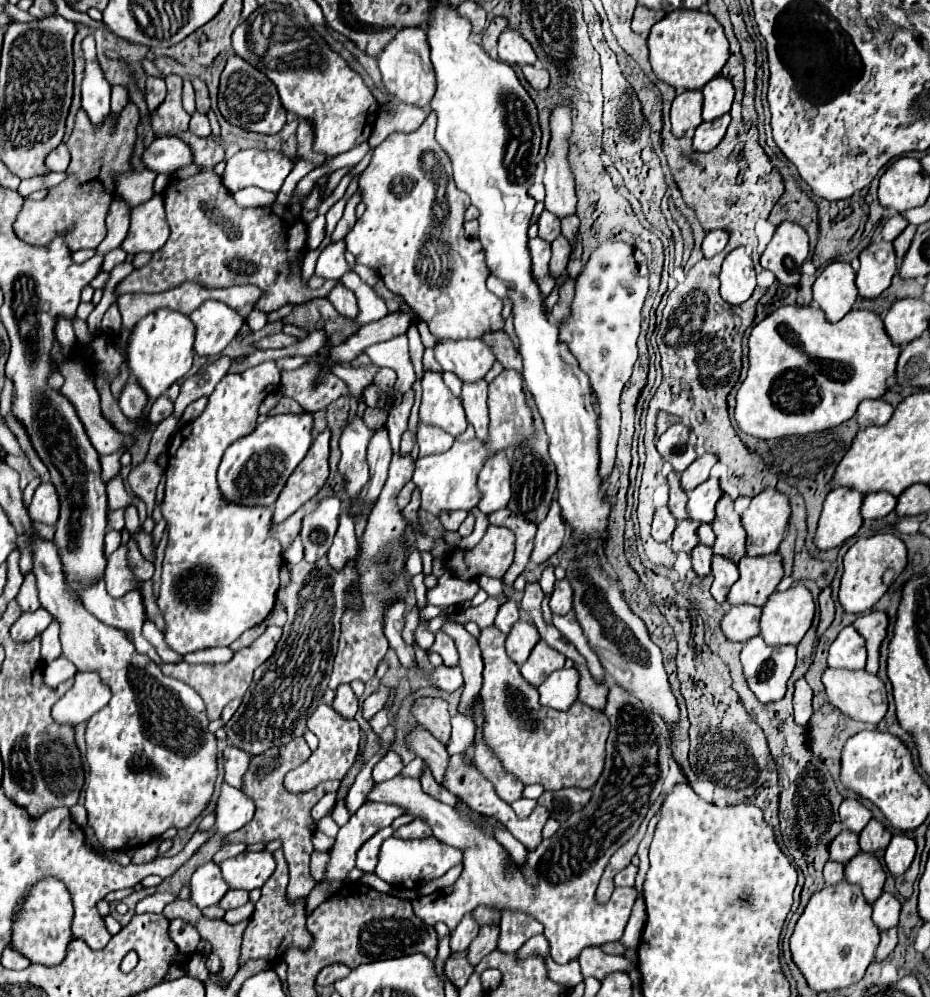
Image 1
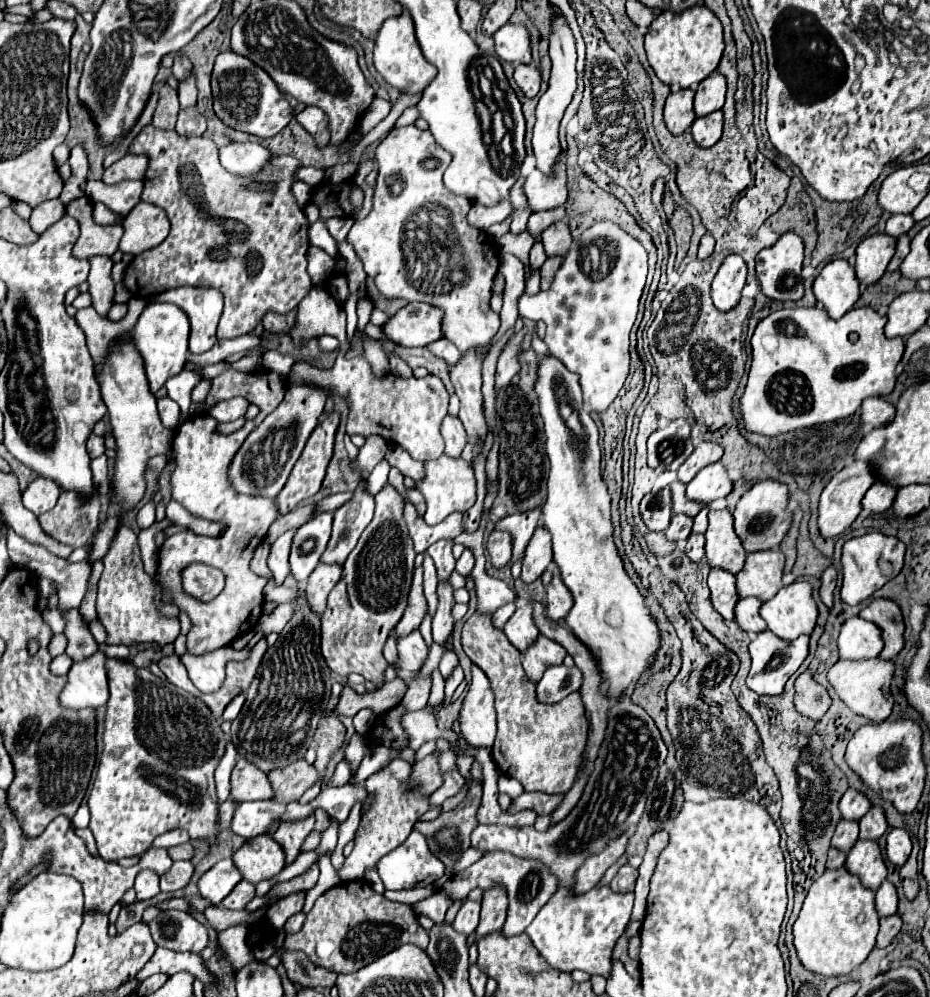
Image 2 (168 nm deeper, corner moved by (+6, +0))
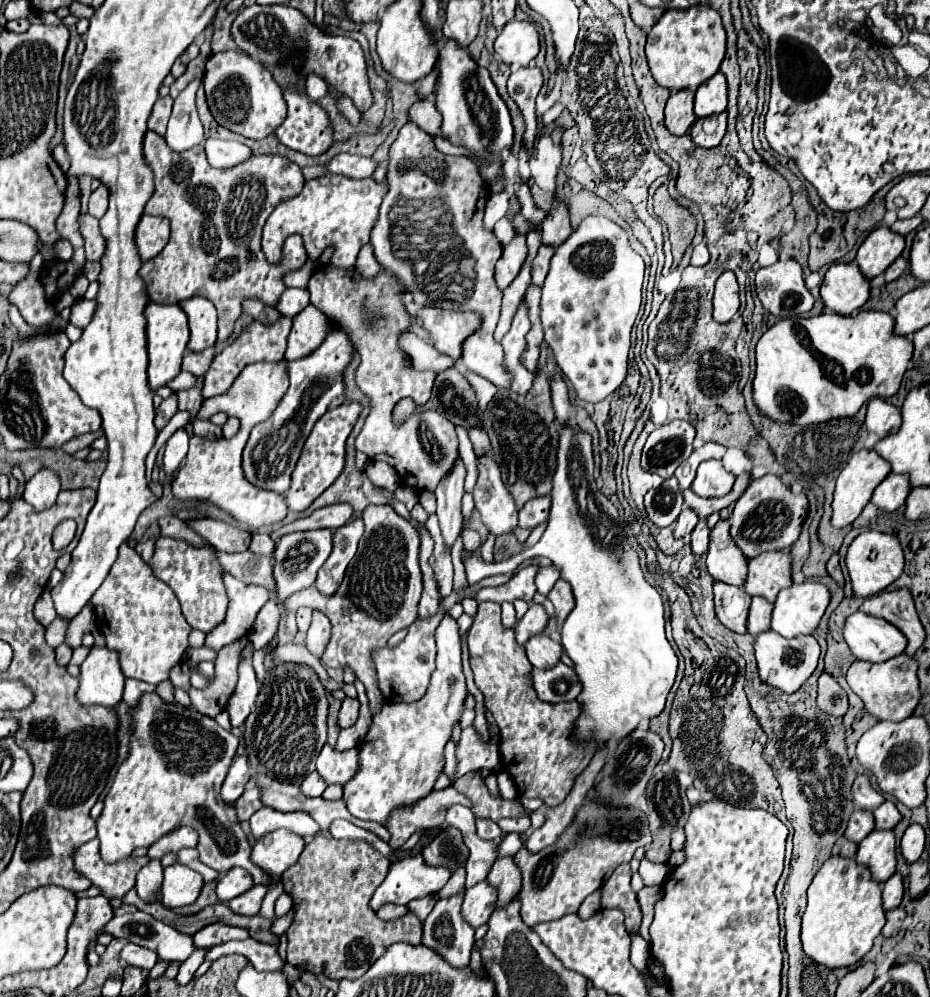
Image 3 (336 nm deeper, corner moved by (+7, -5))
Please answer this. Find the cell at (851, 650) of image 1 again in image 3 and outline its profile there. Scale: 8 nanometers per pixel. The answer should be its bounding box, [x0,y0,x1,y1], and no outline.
[843,611,905,663]

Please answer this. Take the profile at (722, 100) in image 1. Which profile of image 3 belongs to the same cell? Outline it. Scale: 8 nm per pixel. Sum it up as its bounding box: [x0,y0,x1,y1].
[695,73,727,117]

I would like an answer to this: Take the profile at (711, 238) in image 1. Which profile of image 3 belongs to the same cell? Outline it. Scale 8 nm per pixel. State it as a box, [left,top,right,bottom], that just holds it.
[691,243,709,267]

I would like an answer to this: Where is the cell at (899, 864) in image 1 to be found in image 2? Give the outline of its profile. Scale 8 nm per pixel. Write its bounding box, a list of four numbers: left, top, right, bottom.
[886,830,912,868]

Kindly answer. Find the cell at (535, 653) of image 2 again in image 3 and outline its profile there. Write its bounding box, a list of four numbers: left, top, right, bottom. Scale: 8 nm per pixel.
[525,633,563,669]

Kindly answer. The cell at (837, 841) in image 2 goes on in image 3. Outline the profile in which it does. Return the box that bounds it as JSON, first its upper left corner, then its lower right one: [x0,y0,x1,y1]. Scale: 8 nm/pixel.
[845,809,875,843]

